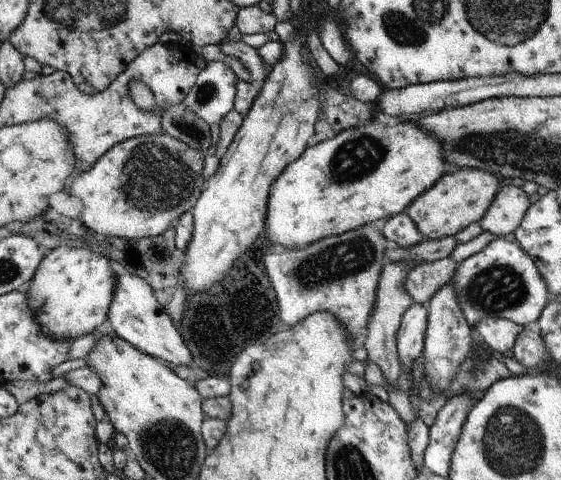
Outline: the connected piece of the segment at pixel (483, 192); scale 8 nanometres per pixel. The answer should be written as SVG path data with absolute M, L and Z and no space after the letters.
M457 168L453 173L443 174L426 192L413 200L408 214L419 231L429 240L455 236L471 223L486 215L497 197L500 186L499 176L479 168Z

